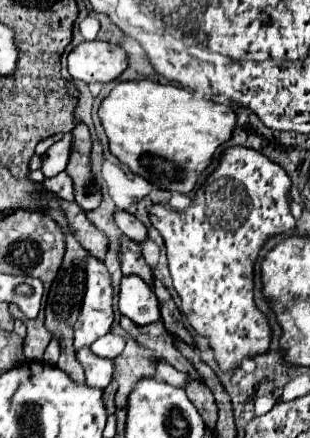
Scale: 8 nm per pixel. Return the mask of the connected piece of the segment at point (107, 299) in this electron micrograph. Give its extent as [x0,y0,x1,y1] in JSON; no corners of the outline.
[75,255,113,351]

